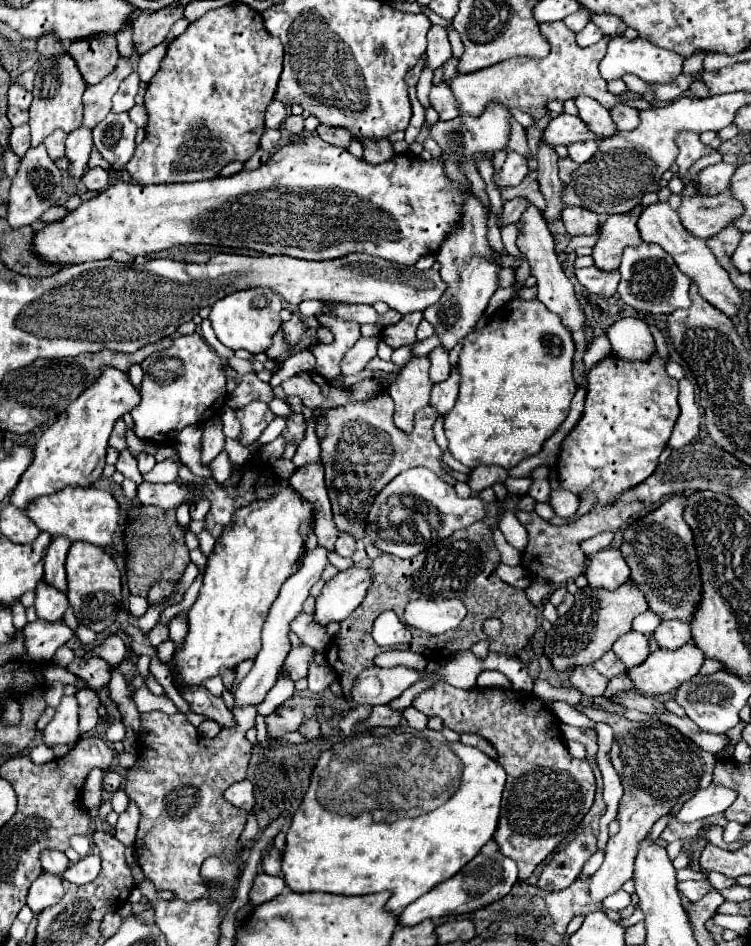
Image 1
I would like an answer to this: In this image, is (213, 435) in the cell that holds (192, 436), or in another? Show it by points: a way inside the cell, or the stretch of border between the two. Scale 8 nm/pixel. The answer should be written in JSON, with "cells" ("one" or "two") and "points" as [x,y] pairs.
{"cells":"two","points":[[202,424],[203,436],[201,443],[201,459],[203,463],[210,463]]}

